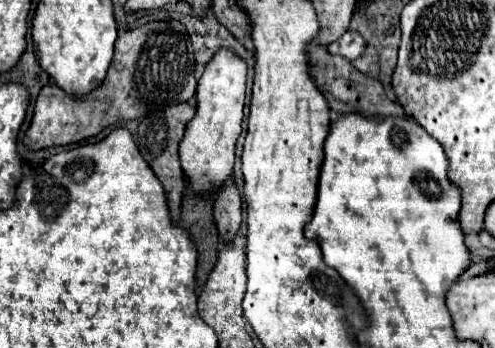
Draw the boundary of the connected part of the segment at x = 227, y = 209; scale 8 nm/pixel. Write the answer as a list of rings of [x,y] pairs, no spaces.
[[[227,181],[221,187],[213,211],[215,211],[215,225],[219,237],[225,243],[231,243],[241,227],[241,193],[237,191],[233,181]]]

